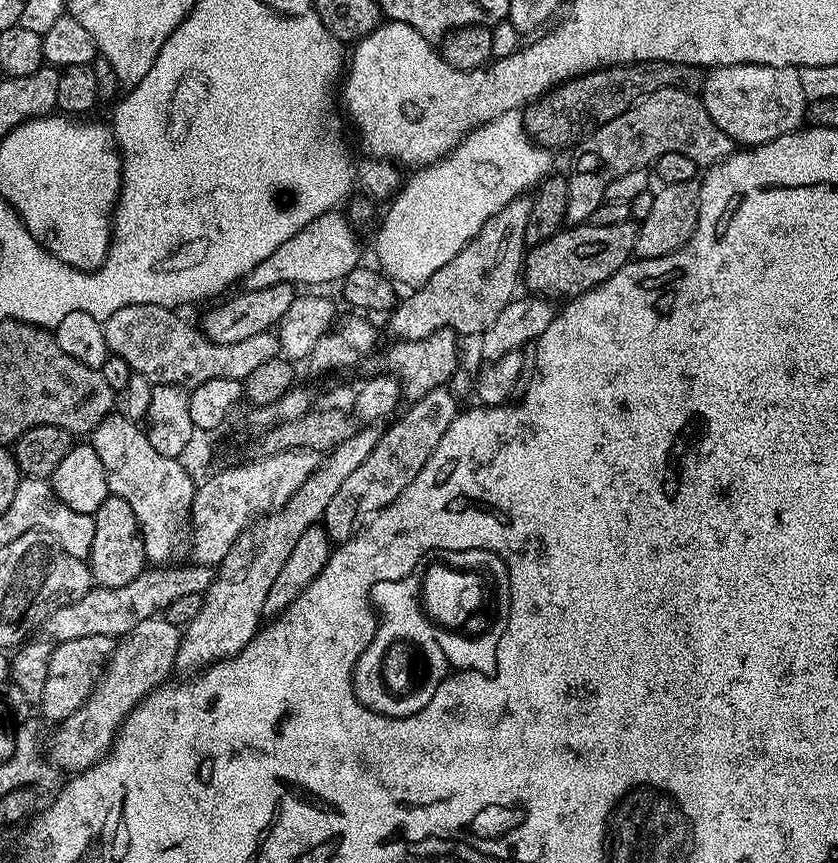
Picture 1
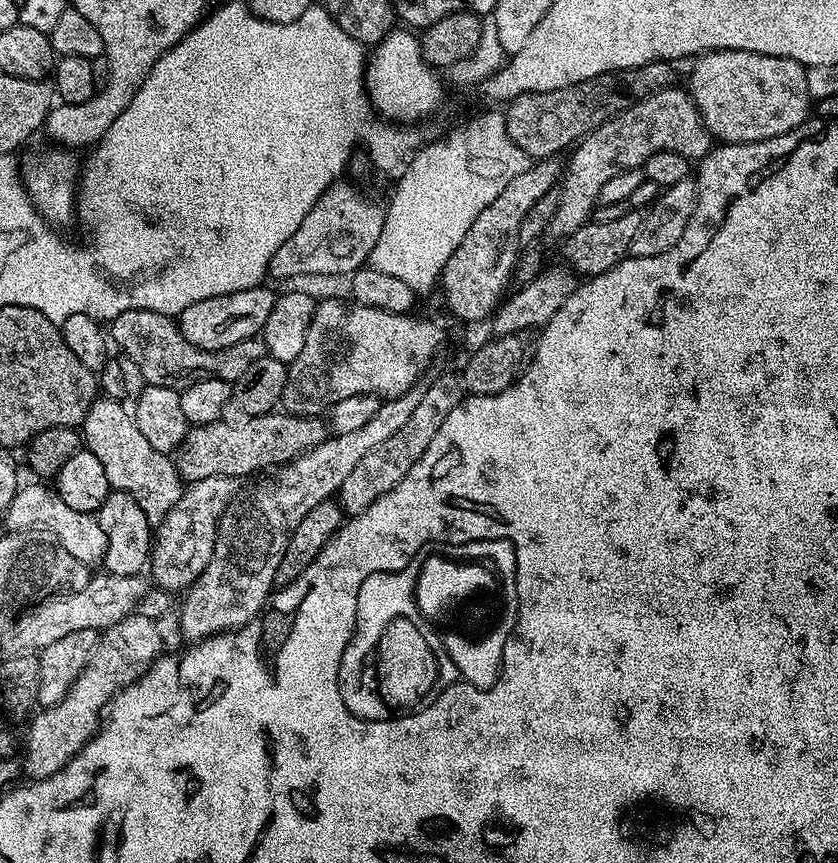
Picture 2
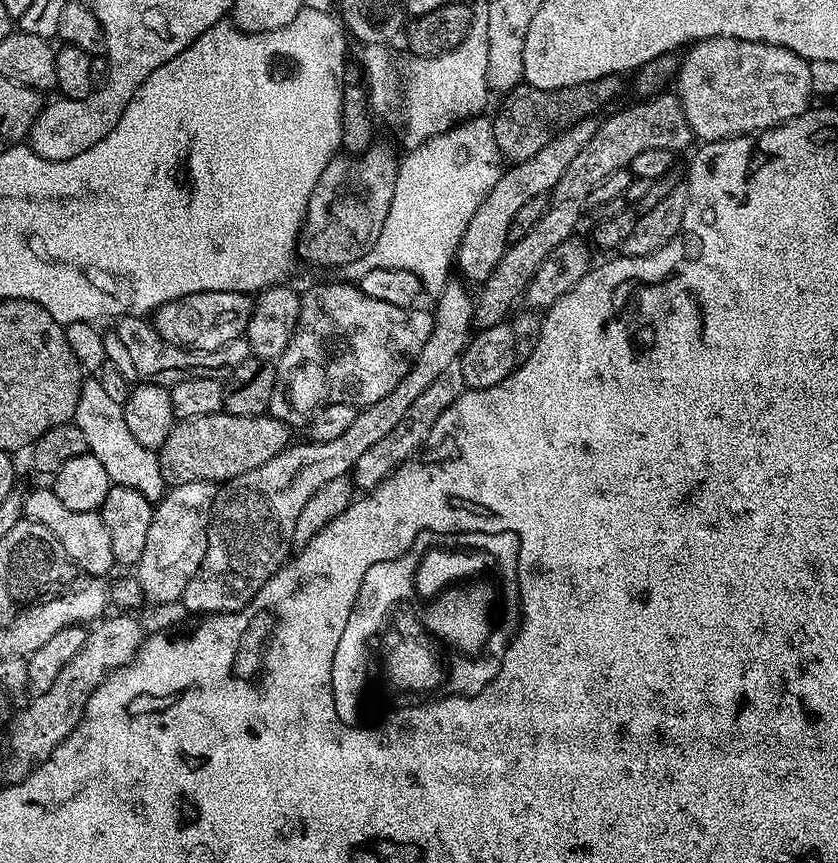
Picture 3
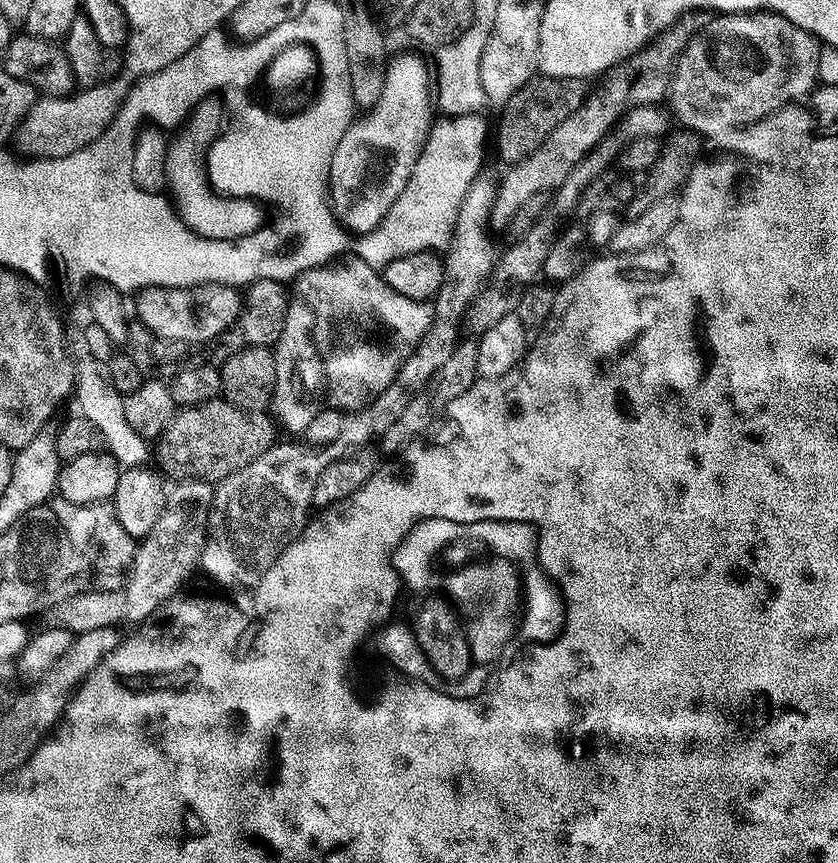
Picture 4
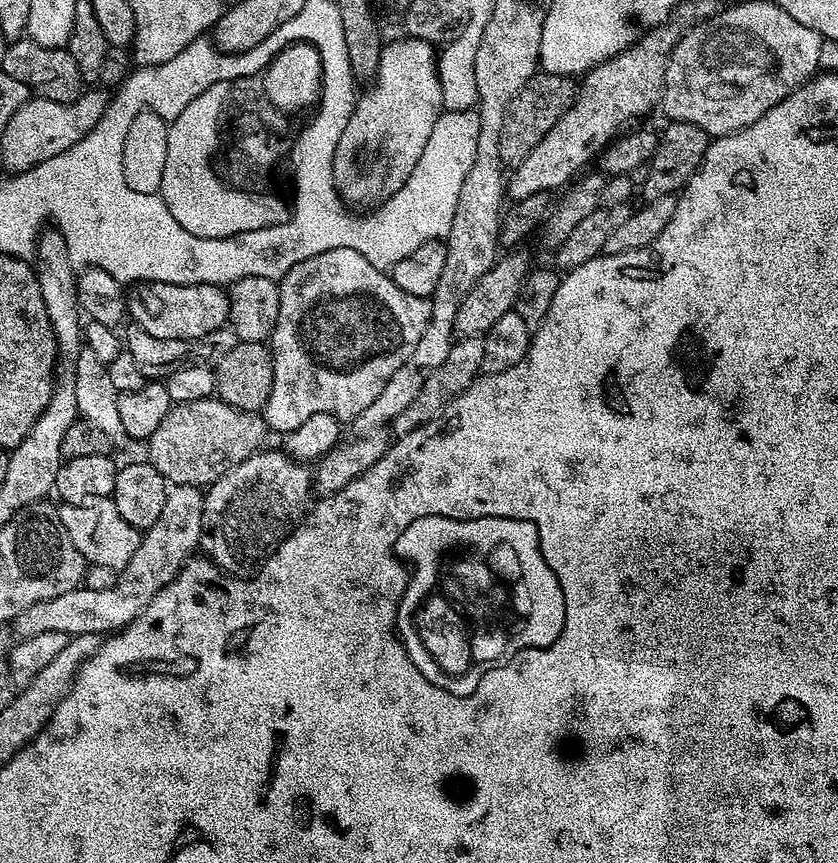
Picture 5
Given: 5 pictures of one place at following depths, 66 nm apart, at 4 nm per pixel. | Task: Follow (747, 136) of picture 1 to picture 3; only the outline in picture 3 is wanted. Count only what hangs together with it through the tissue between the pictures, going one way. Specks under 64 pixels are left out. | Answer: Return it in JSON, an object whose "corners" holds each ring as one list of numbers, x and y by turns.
{"corners":[[719,36,696,41,684,54,684,60,682,56,674,77,674,92,680,98,686,122,690,122,692,135,697,141,728,140,731,136,765,132,768,128,776,128,790,118,802,115,810,107,808,99,814,96,810,82,810,63,782,46]]}

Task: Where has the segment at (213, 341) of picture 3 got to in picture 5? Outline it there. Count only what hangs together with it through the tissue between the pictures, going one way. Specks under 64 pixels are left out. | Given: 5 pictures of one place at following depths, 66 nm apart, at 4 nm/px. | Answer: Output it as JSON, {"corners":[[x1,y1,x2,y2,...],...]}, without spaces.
{"corners":[[157,280,133,283,126,292,126,312,131,323,154,338,193,340,229,323,228,293,219,284,171,284]]}

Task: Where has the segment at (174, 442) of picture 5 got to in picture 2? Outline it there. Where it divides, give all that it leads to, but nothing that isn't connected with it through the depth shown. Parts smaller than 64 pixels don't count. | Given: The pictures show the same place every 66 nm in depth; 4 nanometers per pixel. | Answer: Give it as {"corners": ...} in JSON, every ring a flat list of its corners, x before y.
{"corners":[[273,410,265,416,245,419,245,424,227,424,224,418,214,424,201,424,193,427,185,436,183,444,175,453,174,463,184,482,215,476,252,476,263,468,283,466,328,439,329,425,325,421,323,424,320,419,319,415,293,416,290,412]]}

